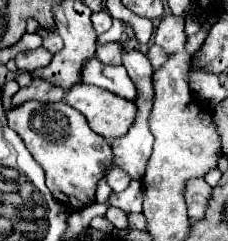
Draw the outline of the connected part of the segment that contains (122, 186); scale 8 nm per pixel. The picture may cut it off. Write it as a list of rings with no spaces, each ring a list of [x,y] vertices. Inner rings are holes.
[[[115,165],[115,167],[111,167],[111,171],[107,173],[107,183],[109,183],[109,187],[111,187],[115,193],[121,193],[121,191],[125,191],[125,189],[129,187],[131,177],[129,177],[119,165]]]

